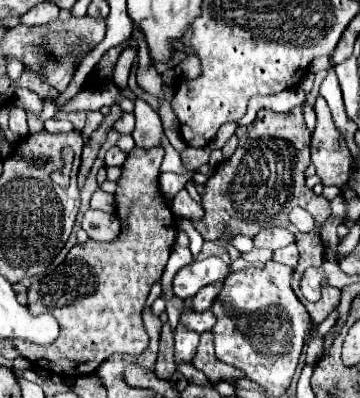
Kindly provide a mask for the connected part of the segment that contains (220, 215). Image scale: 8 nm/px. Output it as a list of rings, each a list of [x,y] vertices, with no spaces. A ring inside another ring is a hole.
[[[294,107],[288,113],[274,113],[270,109],[262,109],[258,111],[258,117],[250,125],[236,129],[236,137],[238,137],[238,149],[234,151],[234,155],[222,161],[222,165],[216,165],[212,177],[206,181],[206,193],[202,195],[204,219],[194,225],[206,241],[220,239],[224,225],[230,225],[230,229],[236,235],[248,235],[248,237],[254,237],[258,231],[266,227],[290,229],[296,235],[296,245],[300,251],[300,261],[292,277],[292,289],[308,309],[312,319],[316,323],[322,323],[338,307],[340,289],[324,285],[322,297],[316,303],[303,297],[299,287],[302,273],[308,267],[320,265],[324,245],[320,241],[318,231],[302,233],[288,219],[292,207],[302,207],[310,211],[310,215],[318,223],[326,221],[326,217],[330,215],[330,201],[326,197],[318,197],[304,183],[304,169],[310,165],[310,133],[304,123],[304,111],[302,107]]]

